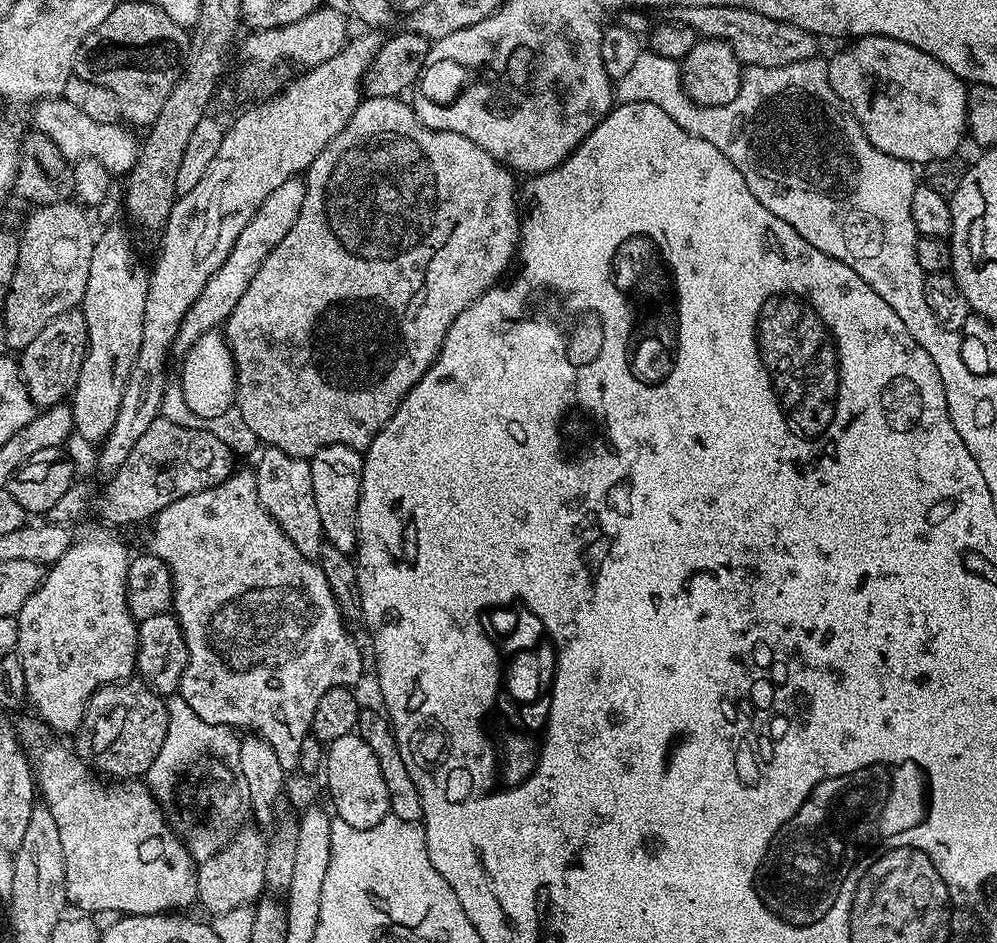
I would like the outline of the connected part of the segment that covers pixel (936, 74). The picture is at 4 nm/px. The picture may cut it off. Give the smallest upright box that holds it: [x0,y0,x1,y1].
[828,36,969,166]

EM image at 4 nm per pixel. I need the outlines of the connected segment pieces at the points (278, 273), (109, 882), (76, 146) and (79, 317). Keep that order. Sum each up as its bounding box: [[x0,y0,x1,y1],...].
[[222,96,522,460],[14,716,197,916],[32,98,138,174],[18,309,88,409]]

